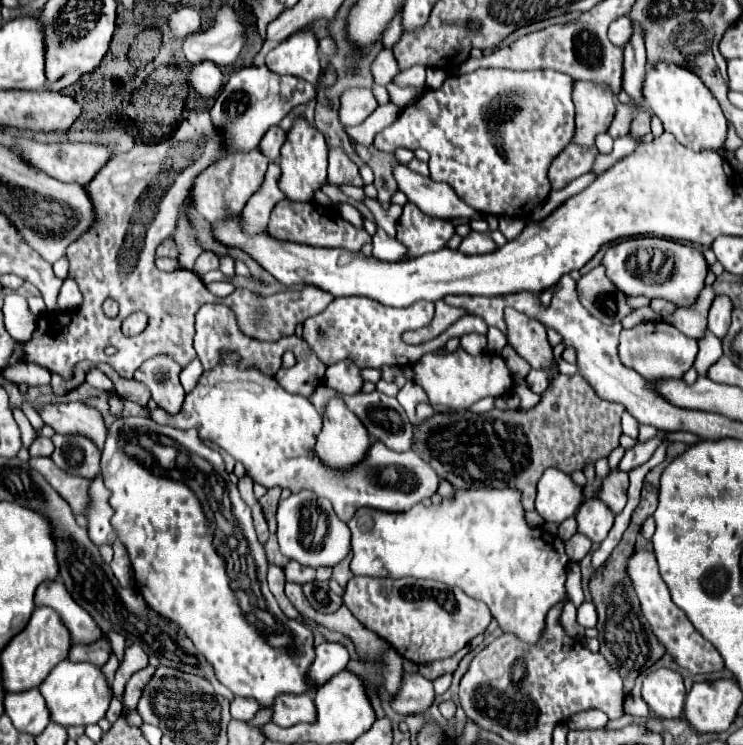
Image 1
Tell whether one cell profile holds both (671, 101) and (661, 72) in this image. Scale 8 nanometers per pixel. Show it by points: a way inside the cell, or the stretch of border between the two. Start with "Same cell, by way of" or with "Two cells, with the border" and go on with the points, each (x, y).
Same cell, by way of (668, 87)

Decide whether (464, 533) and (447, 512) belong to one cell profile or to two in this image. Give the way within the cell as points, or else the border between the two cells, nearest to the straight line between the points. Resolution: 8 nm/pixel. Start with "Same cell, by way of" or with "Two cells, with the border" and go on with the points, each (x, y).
Same cell, by way of (452, 524)

